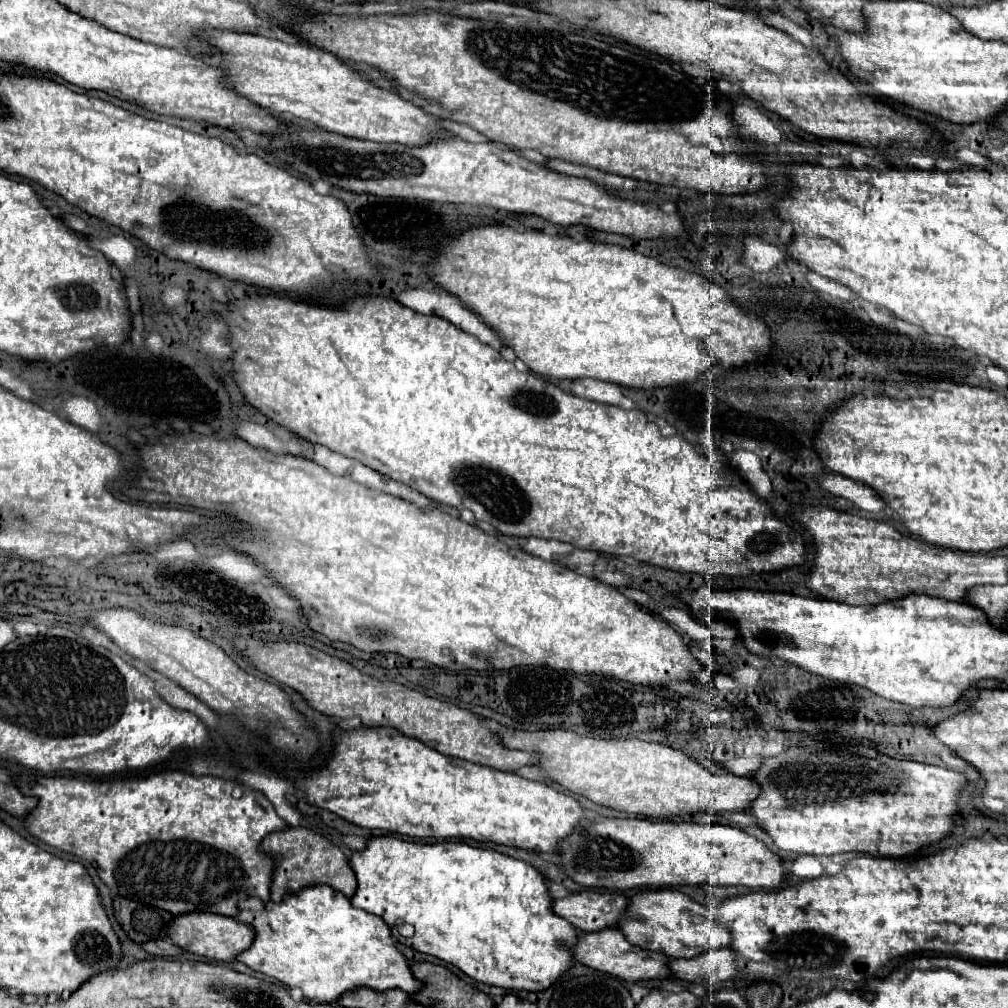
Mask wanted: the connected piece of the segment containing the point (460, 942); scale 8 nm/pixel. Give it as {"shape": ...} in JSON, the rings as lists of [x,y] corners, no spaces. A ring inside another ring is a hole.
{"shape":[[[379,836],[379,838],[371,838],[367,842],[367,848],[363,852],[355,852],[353,858],[351,858],[351,868],[355,870],[355,876],[359,880],[359,886],[357,886],[357,892],[355,896],[351,898],[351,902],[357,906],[357,908],[363,908],[367,912],[373,912],[377,916],[381,916],[389,928],[393,930],[393,934],[397,936],[399,942],[405,942],[407,940],[407,946],[411,946],[413,950],[419,950],[419,952],[425,952],[425,954],[431,954],[431,956],[437,956],[453,966],[457,966],[461,972],[465,972],[469,978],[477,980],[477,982],[483,982],[483,984],[491,984],[491,986],[501,986],[505,990],[525,990],[525,992],[543,992],[547,990],[551,984],[555,984],[563,974],[567,974],[573,964],[575,964],[575,958],[573,958],[573,946],[575,942],[579,940],[579,932],[573,924],[569,924],[565,918],[557,916],[553,912],[553,896],[549,894],[549,888],[547,888],[547,880],[545,876],[533,868],[531,864],[523,862],[523,860],[515,860],[511,856],[505,856],[497,850],[487,850],[487,848],[477,848],[477,846],[469,846],[469,844],[459,844],[459,842],[441,842],[441,844],[417,844],[417,842],[405,842],[405,840],[399,840],[395,836]],[[399,924],[411,924],[413,926],[413,936],[409,938],[403,938],[399,932],[397,932],[397,926]]]}

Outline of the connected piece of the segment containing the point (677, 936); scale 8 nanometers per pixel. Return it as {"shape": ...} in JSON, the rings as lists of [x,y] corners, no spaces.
{"shape":[[[645,890],[635,894],[631,898],[631,910],[627,912],[627,918],[623,918],[623,926],[619,926],[619,930],[631,944],[665,952],[671,958],[695,958],[707,950],[731,948],[729,928],[721,924],[707,906],[677,890]]]}

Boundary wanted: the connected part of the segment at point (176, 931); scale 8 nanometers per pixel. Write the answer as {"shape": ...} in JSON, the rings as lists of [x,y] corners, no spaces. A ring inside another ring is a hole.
{"shape":[[[181,914],[173,920],[169,928],[171,940],[187,952],[217,960],[217,962],[235,962],[241,952],[245,952],[255,940],[255,930],[249,924],[243,924],[235,918],[215,916],[215,914]]]}

